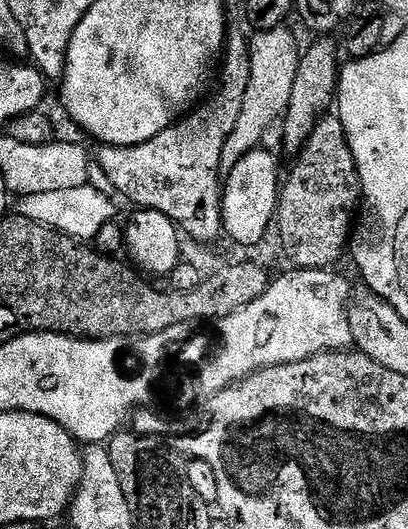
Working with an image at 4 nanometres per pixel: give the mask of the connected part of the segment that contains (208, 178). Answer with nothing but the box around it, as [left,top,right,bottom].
[95,26,252,243]

